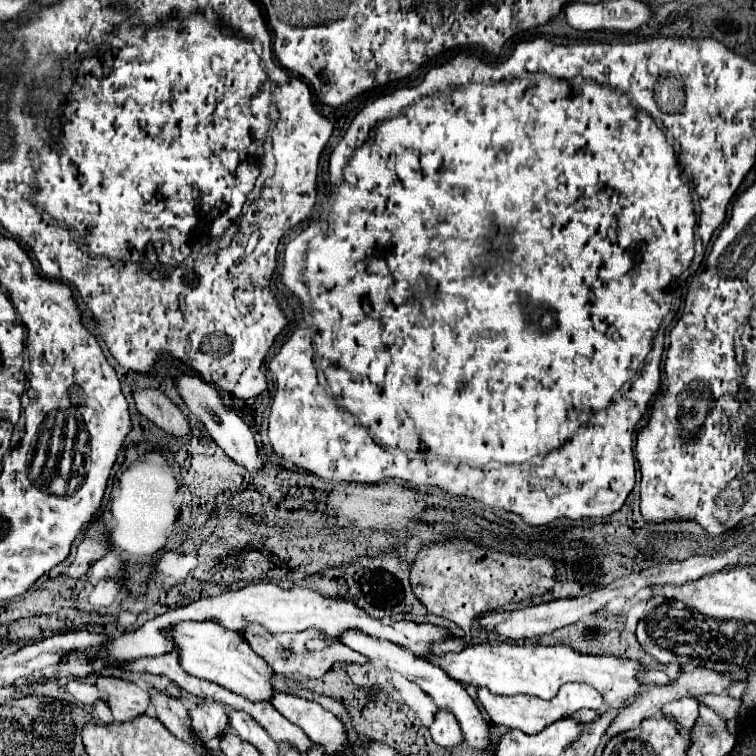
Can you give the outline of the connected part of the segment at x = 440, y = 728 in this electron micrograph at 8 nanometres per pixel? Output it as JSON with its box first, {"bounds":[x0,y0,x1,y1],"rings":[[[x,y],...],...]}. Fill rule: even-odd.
{"bounds":[430,711,462,749],"rings":[[[438,711],[434,717],[434,723],[430,727],[430,735],[432,741],[440,747],[440,749],[454,749],[462,743],[462,731],[458,721],[454,719],[452,713],[448,711]]]}

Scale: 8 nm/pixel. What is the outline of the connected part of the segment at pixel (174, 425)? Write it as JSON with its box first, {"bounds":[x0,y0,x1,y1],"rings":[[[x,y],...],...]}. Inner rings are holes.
{"bounds":[134,389,190,437],"rings":[[[138,389],[134,391],[134,401],[138,411],[156,423],[162,431],[174,437],[190,435],[188,417],[158,389]]]}

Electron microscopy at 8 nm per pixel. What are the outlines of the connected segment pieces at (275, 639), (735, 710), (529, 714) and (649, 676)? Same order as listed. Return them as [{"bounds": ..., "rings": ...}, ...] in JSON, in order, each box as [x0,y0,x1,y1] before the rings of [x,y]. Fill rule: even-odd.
[{"bounds":[244,625,368,679],"rings":[[[250,625],[246,627],[244,631],[244,637],[248,641],[248,645],[254,649],[254,653],[258,653],[272,669],[276,675],[292,675],[292,673],[300,673],[304,677],[310,677],[310,679],[318,679],[322,677],[330,667],[332,663],[340,661],[340,663],[356,663],[356,665],[366,665],[368,659],[356,651],[352,651],[350,647],[338,643],[338,641],[330,641],[330,645],[322,651],[308,651],[304,645],[308,639],[316,637],[316,639],[326,639],[324,633],[316,631],[316,629],[310,629],[310,631],[304,631],[304,633],[282,633],[282,635],[272,635],[268,633],[264,627],[260,625]]]},{"bounds":[697,694,741,720],"rings":[[[707,694],[697,697],[698,702],[703,702],[714,710],[722,719],[730,720],[738,717],[741,700],[731,698],[727,694]]]},{"bounds":[478,683,604,735],"rings":[[[566,683],[562,685],[562,689],[558,691],[558,695],[550,701],[538,699],[538,697],[530,697],[530,695],[512,695],[512,697],[504,697],[504,695],[496,695],[490,693],[488,689],[478,689],[478,699],[484,705],[486,713],[490,715],[490,719],[496,725],[504,725],[508,729],[520,729],[528,735],[534,735],[538,731],[542,731],[544,727],[548,727],[554,721],[560,721],[564,717],[570,717],[572,713],[580,711],[580,709],[602,709],[604,701],[602,695],[590,687],[590,685],[582,685],[582,683]]]},{"bounds":[640,669,672,687],"rings":[[[656,669],[648,671],[648,673],[646,673],[646,675],[642,675],[640,679],[642,679],[644,683],[648,683],[648,685],[652,683],[652,685],[660,685],[660,687],[662,687],[662,685],[668,685],[668,683],[672,683],[664,671],[656,671]]]}]

